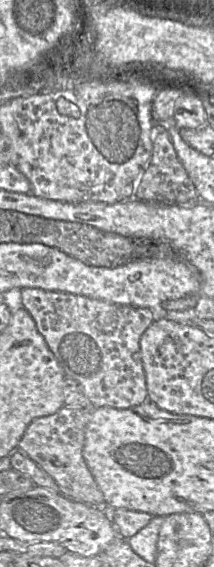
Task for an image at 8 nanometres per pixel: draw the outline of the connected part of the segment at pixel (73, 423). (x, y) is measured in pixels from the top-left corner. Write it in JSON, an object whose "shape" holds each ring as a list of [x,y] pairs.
{"shape":[[[63,407],[54,414],[37,418],[27,427],[19,441],[17,450],[23,452],[47,472],[54,479],[59,487],[58,492],[63,496],[93,507],[104,507],[106,505],[104,496],[91,474],[83,456],[85,433],[90,416],[91,409]]]}

